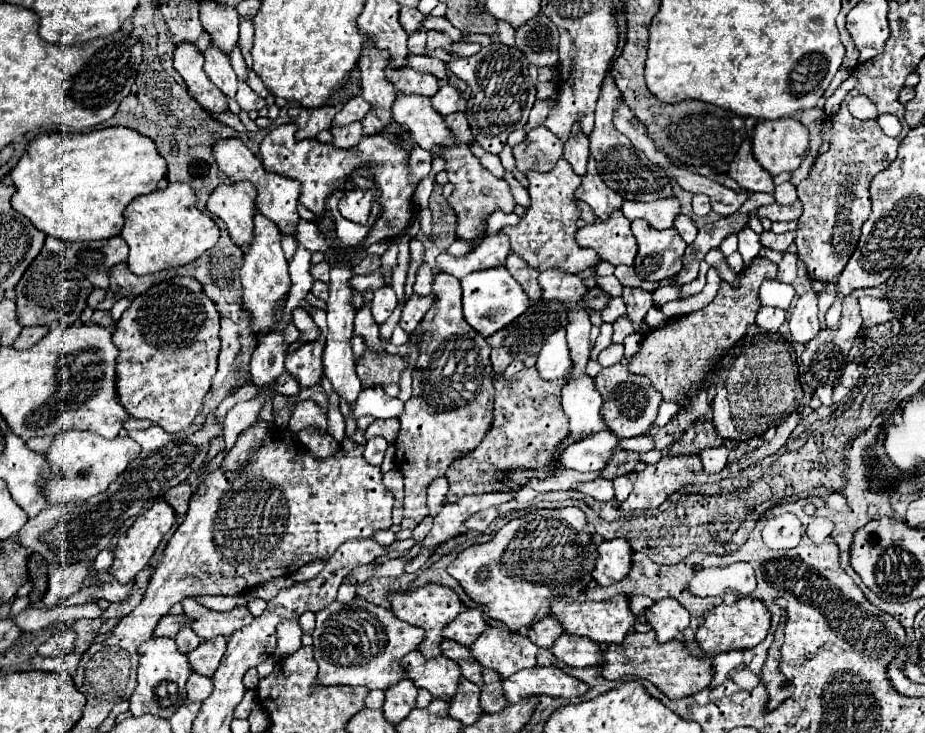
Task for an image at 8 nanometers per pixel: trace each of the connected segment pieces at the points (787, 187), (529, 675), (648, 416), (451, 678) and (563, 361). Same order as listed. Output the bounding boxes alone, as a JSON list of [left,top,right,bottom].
[[775,181,797,205],[503,667,587,703],[595,363,663,437],[401,651,461,697],[535,329,573,379]]

